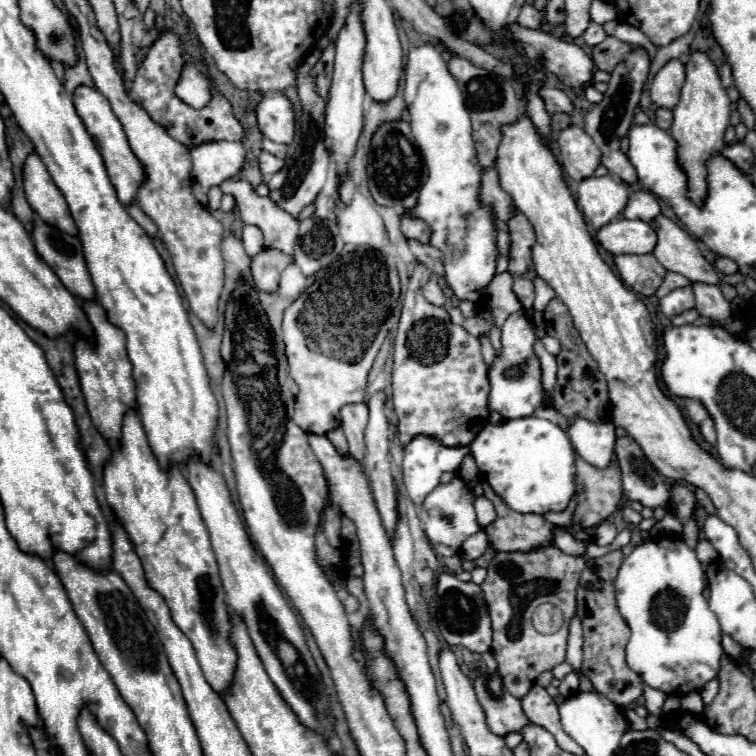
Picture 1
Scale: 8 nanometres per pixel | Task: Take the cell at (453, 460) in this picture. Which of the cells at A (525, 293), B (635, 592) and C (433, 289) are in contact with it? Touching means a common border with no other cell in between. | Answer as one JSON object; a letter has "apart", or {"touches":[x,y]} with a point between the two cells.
{"A":"apart","B":"apart","C":"apart"}

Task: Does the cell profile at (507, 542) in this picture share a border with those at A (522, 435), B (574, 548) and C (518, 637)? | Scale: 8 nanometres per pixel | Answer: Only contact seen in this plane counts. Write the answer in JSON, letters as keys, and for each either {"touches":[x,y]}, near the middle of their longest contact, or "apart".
{"A":{"touches":[505,503]},"B":{"touches":[553,535]},"C":{"touches":[524,552]}}

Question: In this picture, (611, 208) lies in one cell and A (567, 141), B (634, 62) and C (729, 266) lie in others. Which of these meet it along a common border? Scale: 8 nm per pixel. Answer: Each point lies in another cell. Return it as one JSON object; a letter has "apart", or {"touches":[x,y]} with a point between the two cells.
{"A":{"touches":[583,178]},"B":{"touches":[620,178]},"C":"apart"}

